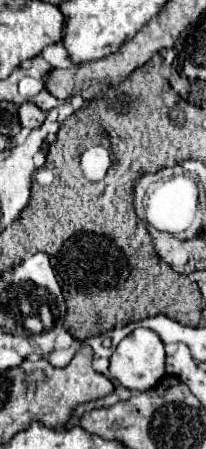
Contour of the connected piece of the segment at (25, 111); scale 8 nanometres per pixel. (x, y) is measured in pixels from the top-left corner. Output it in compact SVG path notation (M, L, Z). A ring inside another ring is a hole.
M26 102L18 108L18 114L20 114L20 124L22 128L28 128L28 130L36 130L42 126L42 122L46 120L46 114L32 102Z

